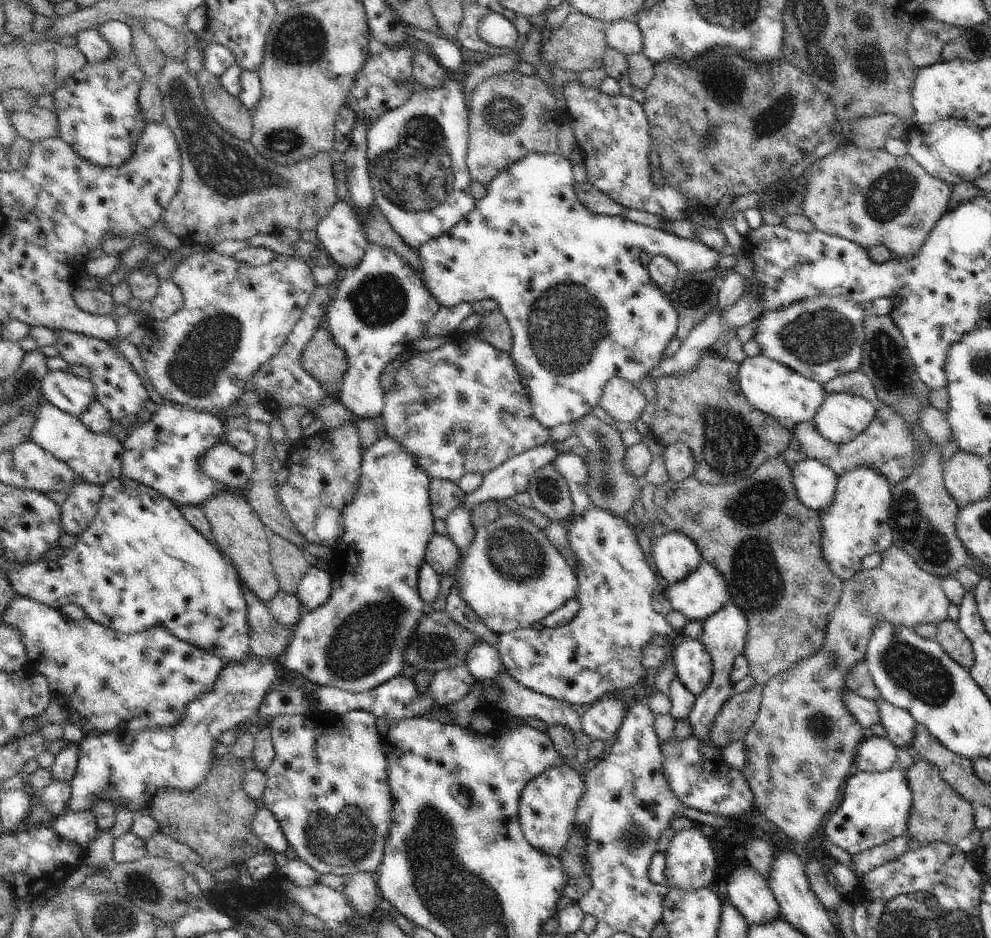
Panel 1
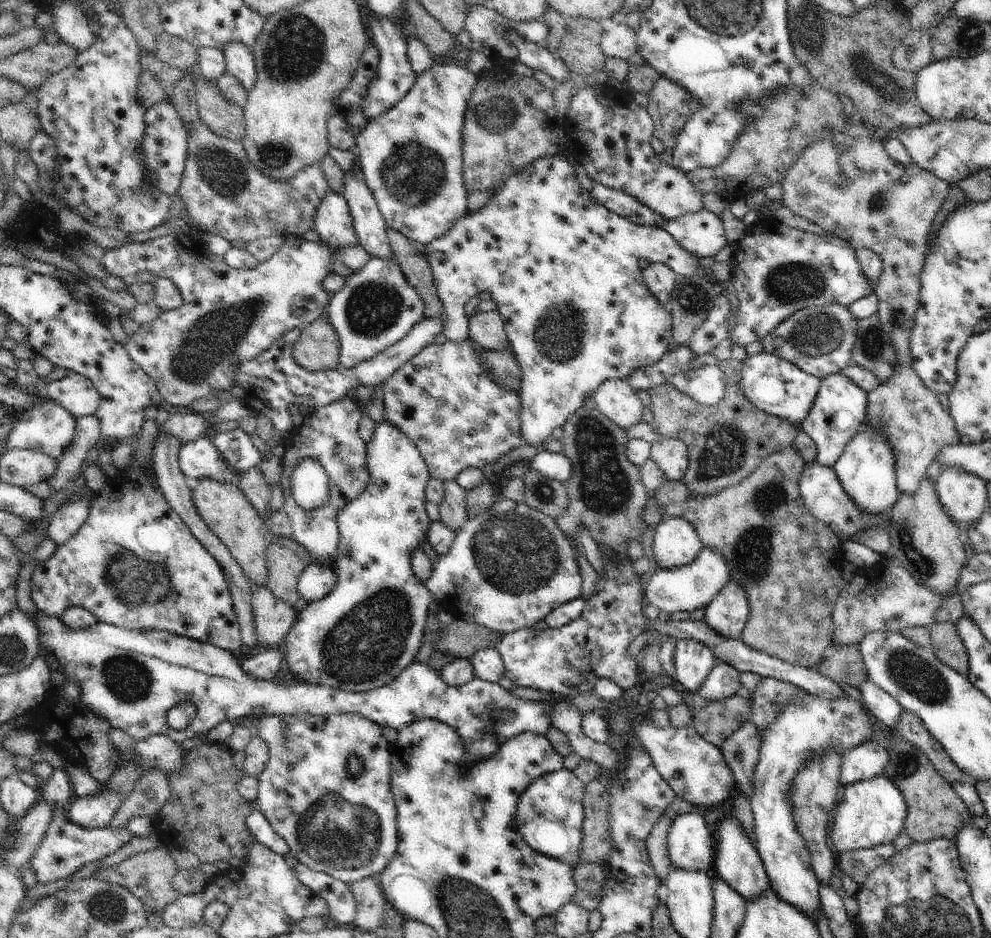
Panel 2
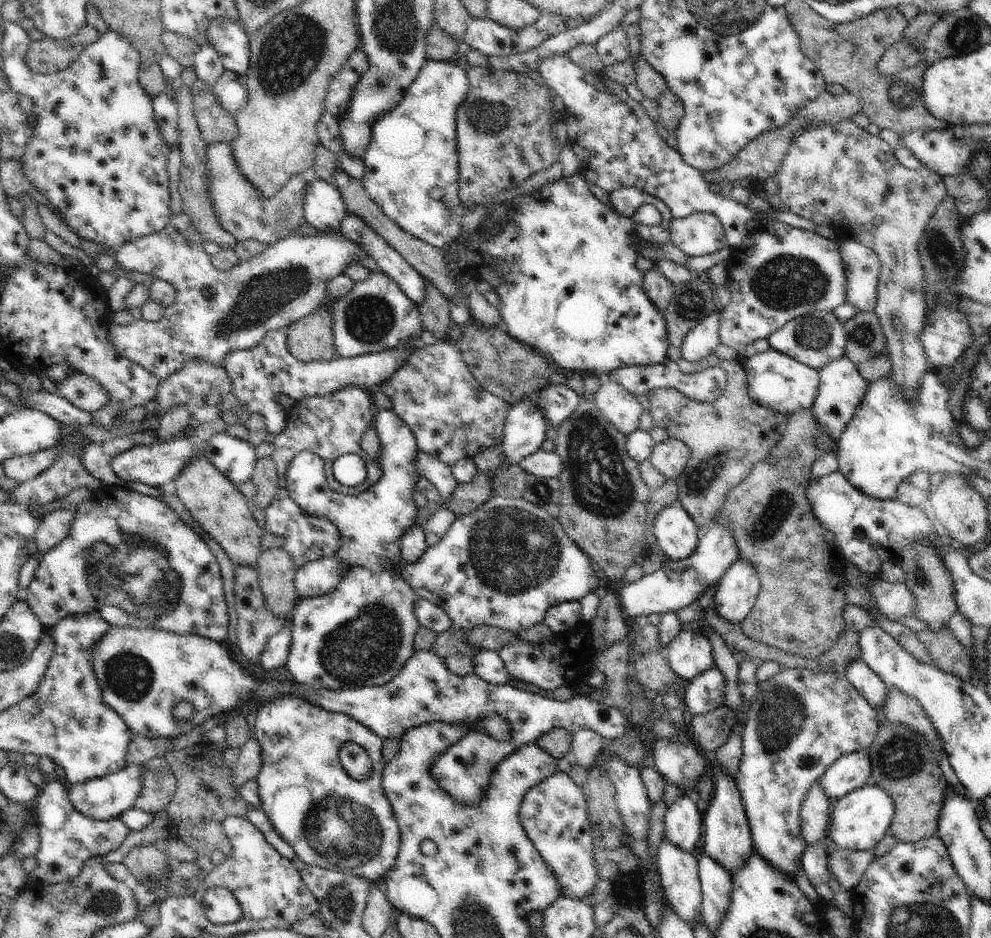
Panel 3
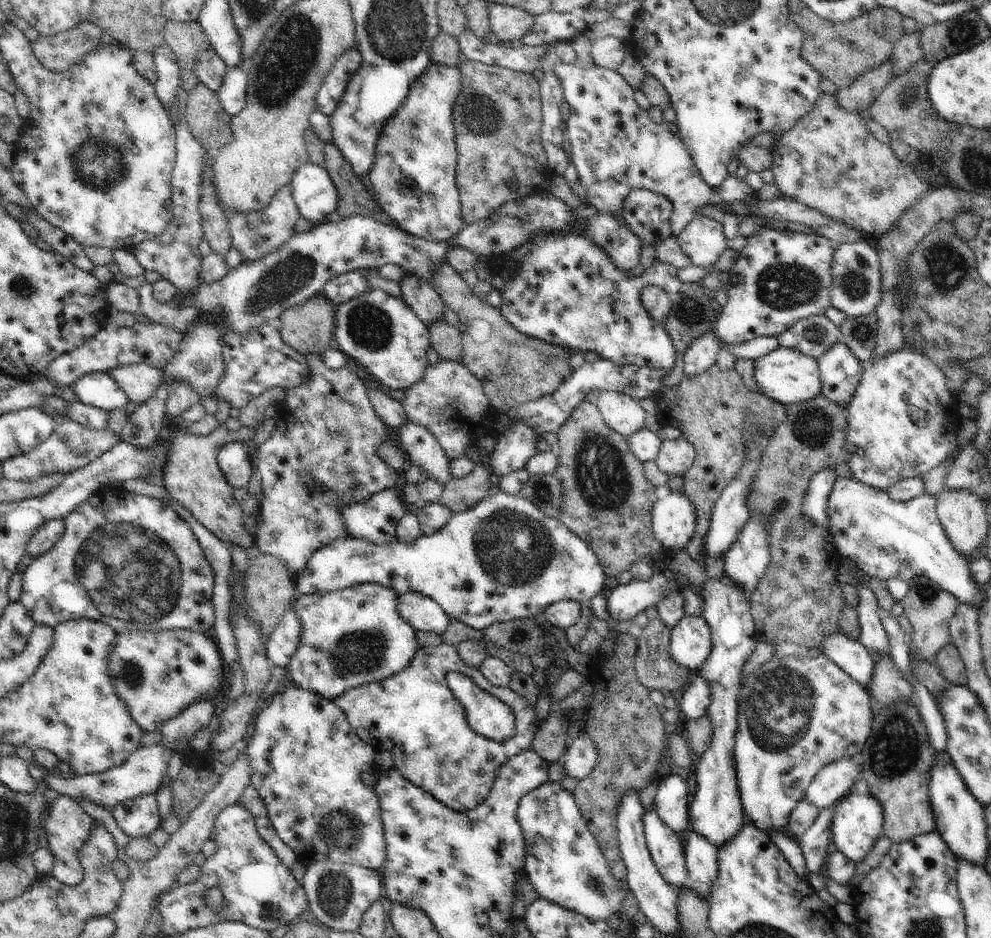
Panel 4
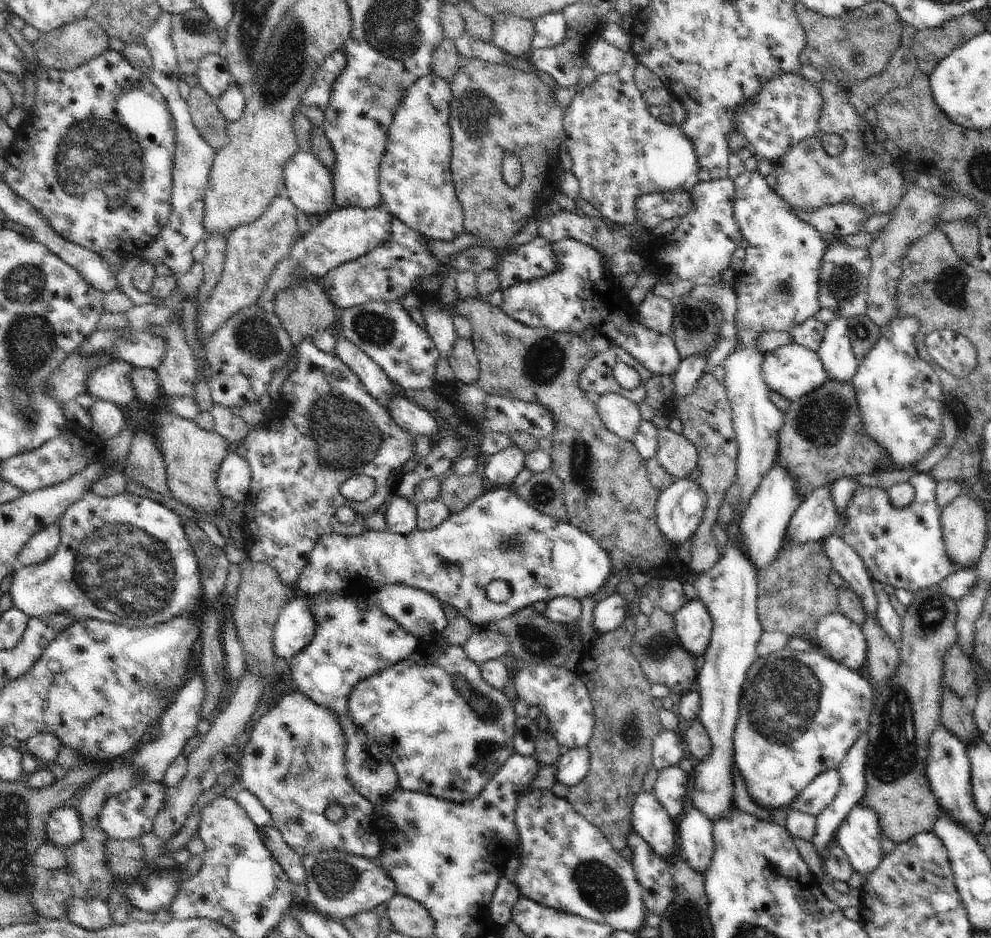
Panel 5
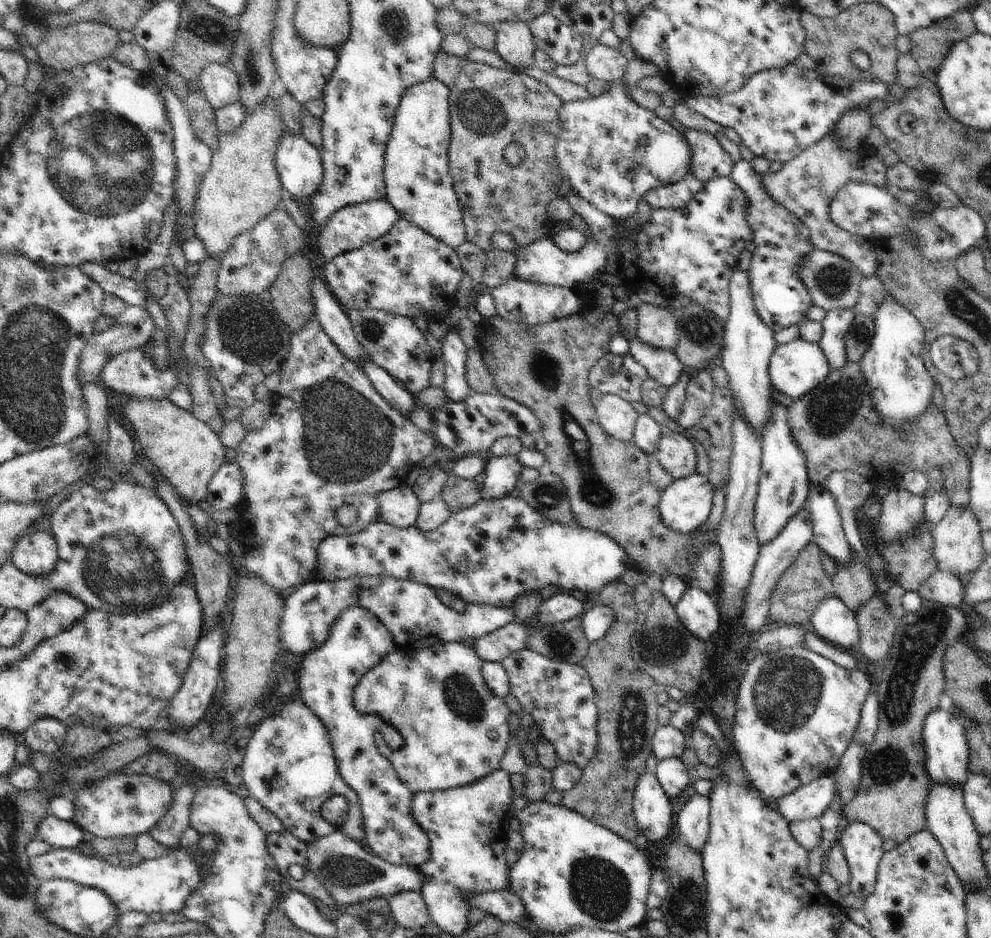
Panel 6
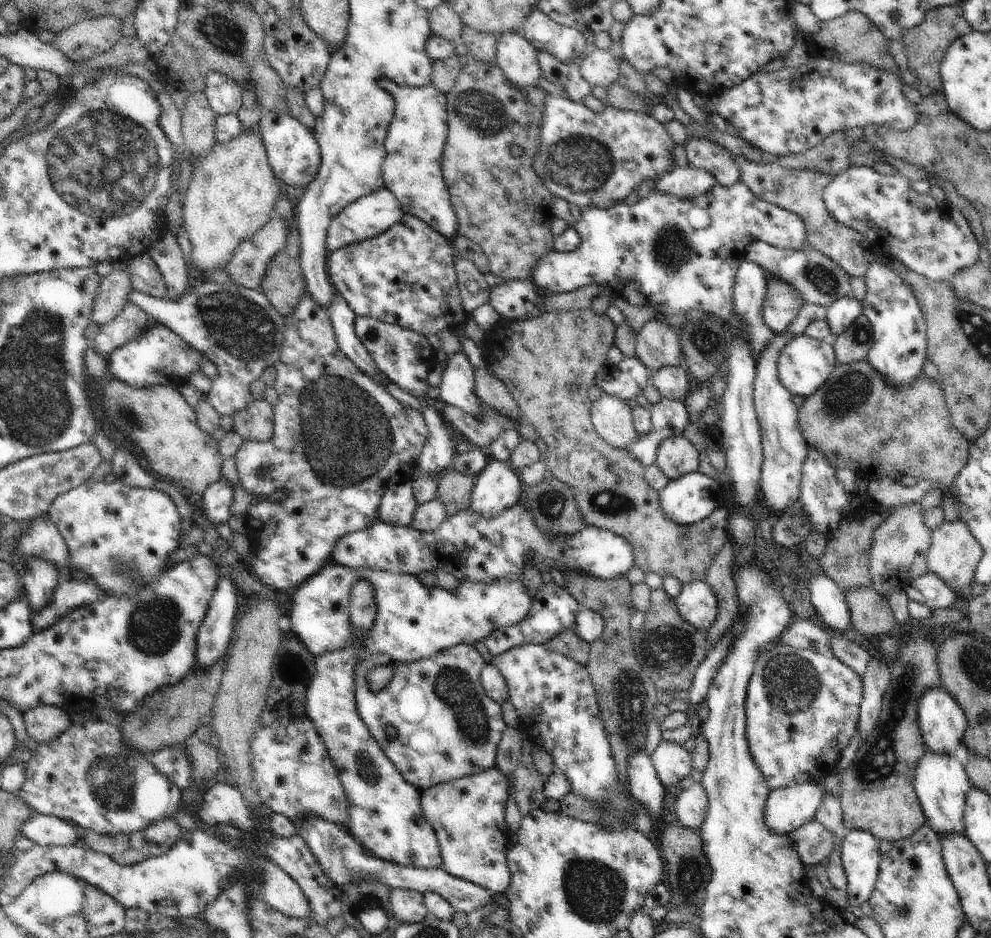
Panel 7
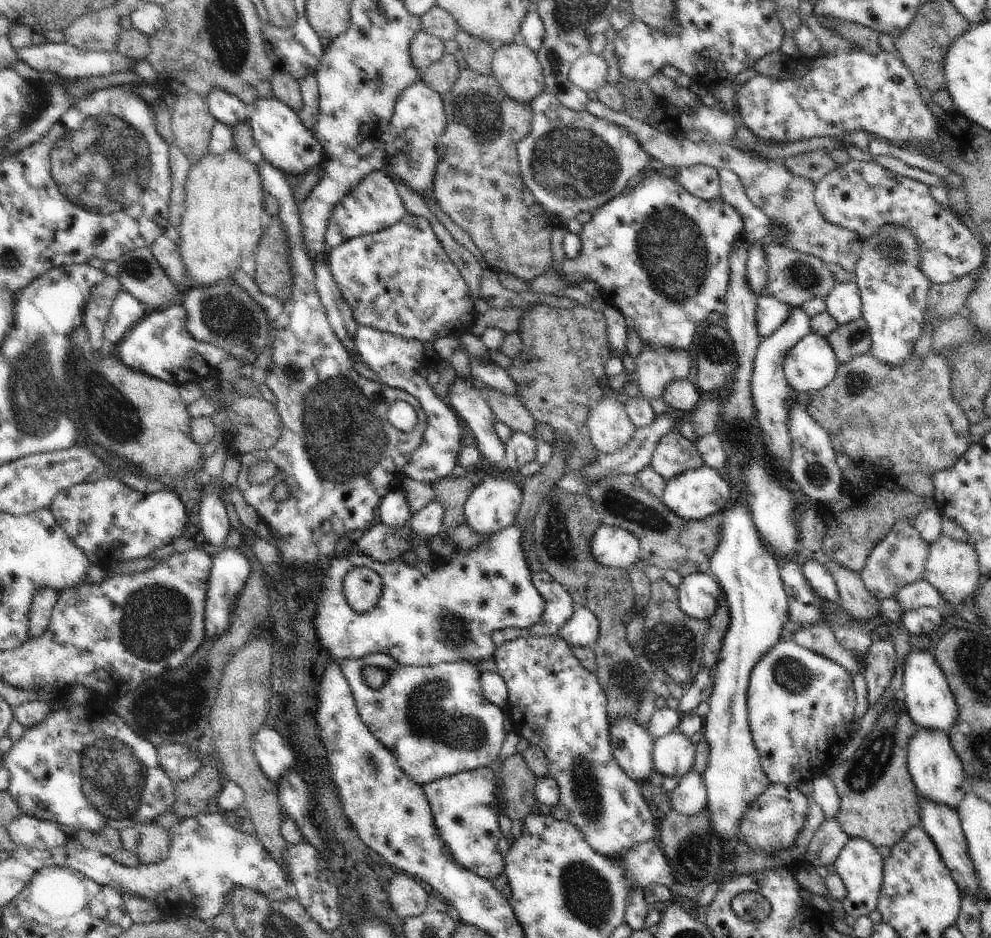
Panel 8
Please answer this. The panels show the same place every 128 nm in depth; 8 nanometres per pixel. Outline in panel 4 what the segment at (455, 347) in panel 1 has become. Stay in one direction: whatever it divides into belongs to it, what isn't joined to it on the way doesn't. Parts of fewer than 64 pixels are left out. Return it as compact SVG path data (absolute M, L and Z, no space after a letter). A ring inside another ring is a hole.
M452 359L429 364L423 378L406 390L401 404L406 420L430 430L450 461L465 456L466 446L479 446L480 439L495 434L493 421L500 414L489 402L482 384L460 362Z

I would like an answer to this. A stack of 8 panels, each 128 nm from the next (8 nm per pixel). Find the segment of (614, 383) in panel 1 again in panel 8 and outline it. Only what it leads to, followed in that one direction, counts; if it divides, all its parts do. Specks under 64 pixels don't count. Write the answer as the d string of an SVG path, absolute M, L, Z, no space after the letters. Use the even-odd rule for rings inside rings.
M614 396L593 403L588 415L590 442L597 452L612 454L634 436L637 427L626 414L625 405Z

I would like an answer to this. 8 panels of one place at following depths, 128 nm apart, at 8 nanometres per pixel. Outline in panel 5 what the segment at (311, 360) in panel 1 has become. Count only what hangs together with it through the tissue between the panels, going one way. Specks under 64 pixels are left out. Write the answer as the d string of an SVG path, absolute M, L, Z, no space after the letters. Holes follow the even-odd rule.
M300 282L294 288L281 289L275 295L275 314L284 326L294 347L298 347L306 338L338 323L339 309L332 305L320 282Z

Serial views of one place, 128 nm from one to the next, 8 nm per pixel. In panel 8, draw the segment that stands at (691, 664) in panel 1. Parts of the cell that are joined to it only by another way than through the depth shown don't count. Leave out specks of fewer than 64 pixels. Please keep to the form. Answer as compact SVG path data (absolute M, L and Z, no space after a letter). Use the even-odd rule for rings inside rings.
M694 572L682 579L677 595L684 614L696 620L710 620L718 610L722 587L712 574Z

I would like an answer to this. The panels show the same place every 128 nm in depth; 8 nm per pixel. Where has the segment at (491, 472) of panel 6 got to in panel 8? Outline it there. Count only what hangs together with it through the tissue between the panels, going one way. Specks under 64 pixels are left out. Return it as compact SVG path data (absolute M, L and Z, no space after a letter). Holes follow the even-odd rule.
M488 476L466 499L465 522L478 534L493 534L514 523L522 504L522 490L508 477Z

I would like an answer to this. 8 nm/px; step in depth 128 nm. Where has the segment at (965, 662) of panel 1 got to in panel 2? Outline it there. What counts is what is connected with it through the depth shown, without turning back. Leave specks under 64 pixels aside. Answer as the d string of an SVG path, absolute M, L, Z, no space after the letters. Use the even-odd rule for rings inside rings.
M942 622L934 624L930 630L930 646L936 657L966 677L969 674L969 657L956 625Z

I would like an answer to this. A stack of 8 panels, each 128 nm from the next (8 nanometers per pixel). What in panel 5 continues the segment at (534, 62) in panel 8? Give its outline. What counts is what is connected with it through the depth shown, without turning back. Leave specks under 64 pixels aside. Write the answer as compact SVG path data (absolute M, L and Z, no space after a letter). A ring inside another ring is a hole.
M498 14L498 18L493 19L492 30L493 44L513 58L532 53L530 42L534 37L535 24L531 19L514 14Z

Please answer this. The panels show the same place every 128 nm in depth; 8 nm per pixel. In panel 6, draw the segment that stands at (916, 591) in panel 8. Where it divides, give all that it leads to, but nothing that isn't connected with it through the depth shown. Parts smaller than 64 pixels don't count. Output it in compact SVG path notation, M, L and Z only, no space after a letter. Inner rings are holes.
M939 570L917 592L923 602L940 602L946 606L959 607L965 595L965 580L954 573Z

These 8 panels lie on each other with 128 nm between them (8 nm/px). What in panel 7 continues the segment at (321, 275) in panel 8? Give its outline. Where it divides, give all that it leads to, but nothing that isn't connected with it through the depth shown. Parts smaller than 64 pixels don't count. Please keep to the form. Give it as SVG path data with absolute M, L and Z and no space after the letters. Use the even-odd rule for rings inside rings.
M336 293L334 300L328 306L330 310L330 322L334 328L335 339L340 350L360 369L365 372L374 382L380 384L382 372L372 360L370 352L364 348L362 341L356 336L354 320L356 318L353 310L346 304L346 300Z

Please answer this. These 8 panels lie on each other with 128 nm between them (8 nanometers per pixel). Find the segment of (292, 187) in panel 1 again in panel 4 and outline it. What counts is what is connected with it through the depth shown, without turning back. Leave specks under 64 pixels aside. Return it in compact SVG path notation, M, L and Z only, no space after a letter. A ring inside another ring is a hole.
M284 186L273 198L265 210L250 213L230 213L228 216L231 248L235 248L244 257L242 263L263 260L267 255L283 248L286 242L295 236L293 230L301 217L294 203L291 187Z

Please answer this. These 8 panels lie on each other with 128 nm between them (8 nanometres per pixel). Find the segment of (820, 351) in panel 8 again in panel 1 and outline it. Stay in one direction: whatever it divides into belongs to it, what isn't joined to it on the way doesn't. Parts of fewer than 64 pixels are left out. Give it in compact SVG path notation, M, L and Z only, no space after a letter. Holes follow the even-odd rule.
M762 354L747 357L739 364L737 378L739 388L749 404L758 411L791 426L812 421L825 400L824 385L805 378L788 366Z

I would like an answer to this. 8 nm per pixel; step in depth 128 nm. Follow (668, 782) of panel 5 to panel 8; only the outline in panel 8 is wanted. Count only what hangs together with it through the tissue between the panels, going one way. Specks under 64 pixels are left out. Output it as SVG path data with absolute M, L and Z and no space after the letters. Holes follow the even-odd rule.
M674 730L657 738L653 748L653 766L657 777L683 777L693 770L695 744L682 732Z

